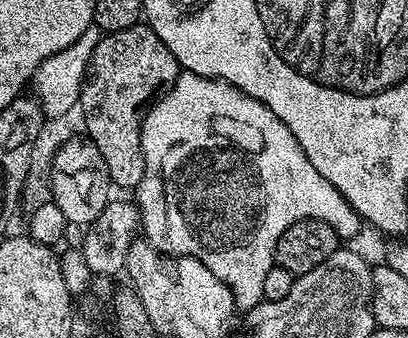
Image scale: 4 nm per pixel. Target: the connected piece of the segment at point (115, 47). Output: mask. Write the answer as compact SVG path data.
M145 22L133 24L128 30L105 33L96 50L92 50L78 105L84 110L85 135L100 150L115 189L137 189L140 178L144 178L144 154L140 146L144 109L174 85L179 71L172 50L156 38Z

